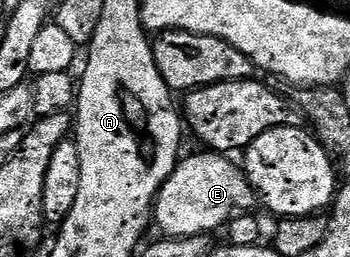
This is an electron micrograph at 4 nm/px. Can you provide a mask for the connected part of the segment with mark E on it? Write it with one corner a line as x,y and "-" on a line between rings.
210,151
199,152
203,153
195,153
192,157
184,156
155,196
153,225
163,232
160,234
164,238
211,235
214,229
222,230
235,217
250,214
254,210
251,208
257,205
255,188
249,183
246,172
236,162
236,166
231,162
230,156

